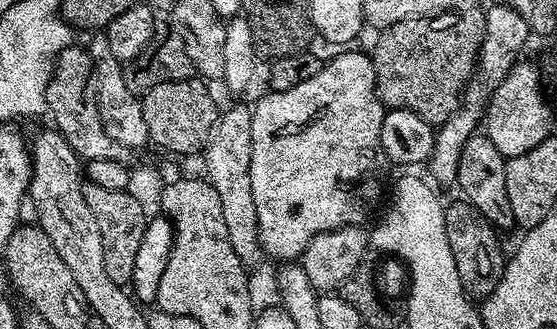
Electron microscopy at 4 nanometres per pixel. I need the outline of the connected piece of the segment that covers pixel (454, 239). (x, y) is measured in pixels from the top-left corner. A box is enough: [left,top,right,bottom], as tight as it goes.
[445,200,506,300]

